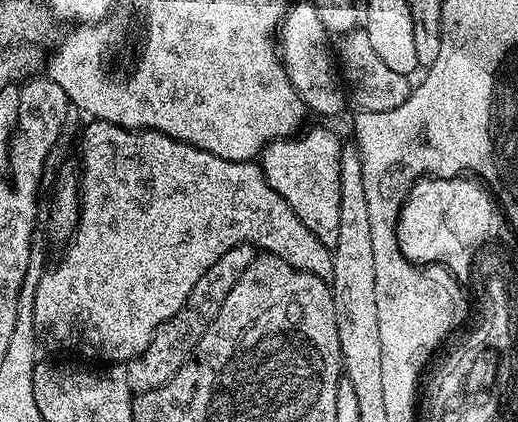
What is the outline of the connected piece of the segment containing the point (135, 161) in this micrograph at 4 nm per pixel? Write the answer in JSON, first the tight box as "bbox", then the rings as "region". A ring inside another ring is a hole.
{"bbox":[32,120,334,364],"region":[[[97,120],[89,123],[91,126],[82,134],[82,162],[80,161],[80,189],[82,191],[82,215],[78,221],[78,227],[74,237],[69,239],[66,251],[62,259],[43,276],[38,282],[38,287],[32,290],[34,295],[34,329],[42,334],[54,346],[62,350],[71,350],[74,354],[83,354],[86,358],[95,358],[98,364],[129,364],[142,357],[148,348],[148,344],[161,326],[176,312],[180,312],[185,306],[196,280],[228,252],[228,248],[239,246],[249,242],[259,251],[274,254],[280,260],[292,264],[292,268],[308,272],[317,278],[327,280],[334,276],[334,255],[331,247],[320,244],[312,232],[304,226],[292,212],[288,200],[280,196],[280,192],[273,190],[257,161],[233,162],[232,160],[220,160],[220,156],[212,156],[212,152],[204,152],[195,146],[189,146],[187,142],[179,142],[176,138],[170,138],[167,134],[161,134],[155,130],[126,130],[111,122]]]}

